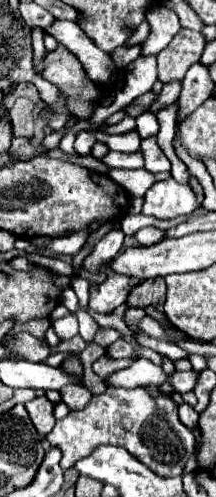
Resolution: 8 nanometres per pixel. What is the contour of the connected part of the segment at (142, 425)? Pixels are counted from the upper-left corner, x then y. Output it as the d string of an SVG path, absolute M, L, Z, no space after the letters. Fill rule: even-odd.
M108 388L90 400L84 410L70 412L58 420L52 432L46 436L50 446L62 450L62 470L74 466L74 462L90 456L94 448L102 444L124 446L134 458L146 464L160 476L182 476L188 458L194 454L194 434L178 418L178 404L158 392L158 388ZM162 398L168 398L168 408L162 408Z

